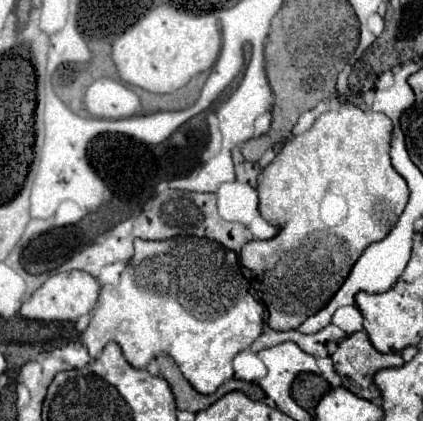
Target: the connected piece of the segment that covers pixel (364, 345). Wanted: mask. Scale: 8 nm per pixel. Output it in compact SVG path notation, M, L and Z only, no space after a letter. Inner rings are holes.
M354 332L354 334L346 336L346 338L338 344L336 352L334 352L330 358L332 358L332 362L334 362L334 370L336 370L336 372L340 374L340 378L342 378L342 386L348 388L350 392L354 392L354 394L360 396L360 398L366 398L366 400L378 400L378 398L380 398L380 390L378 390L376 384L374 384L374 374L376 374L378 370L382 370L382 368L392 368L392 366L402 366L402 364L404 364L402 356L396 354L396 352L390 352L390 354L378 352L378 350L370 344L366 332Z

